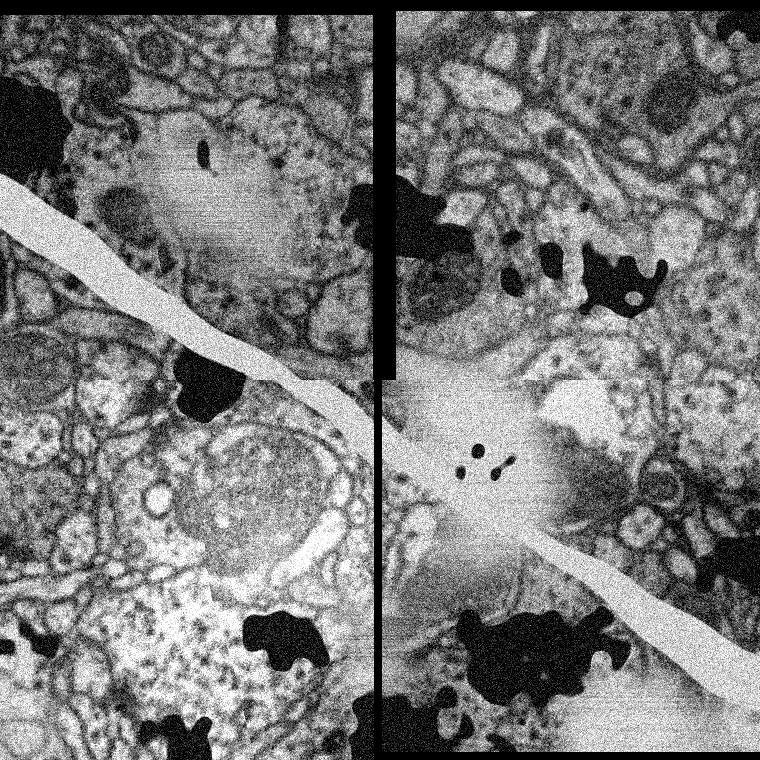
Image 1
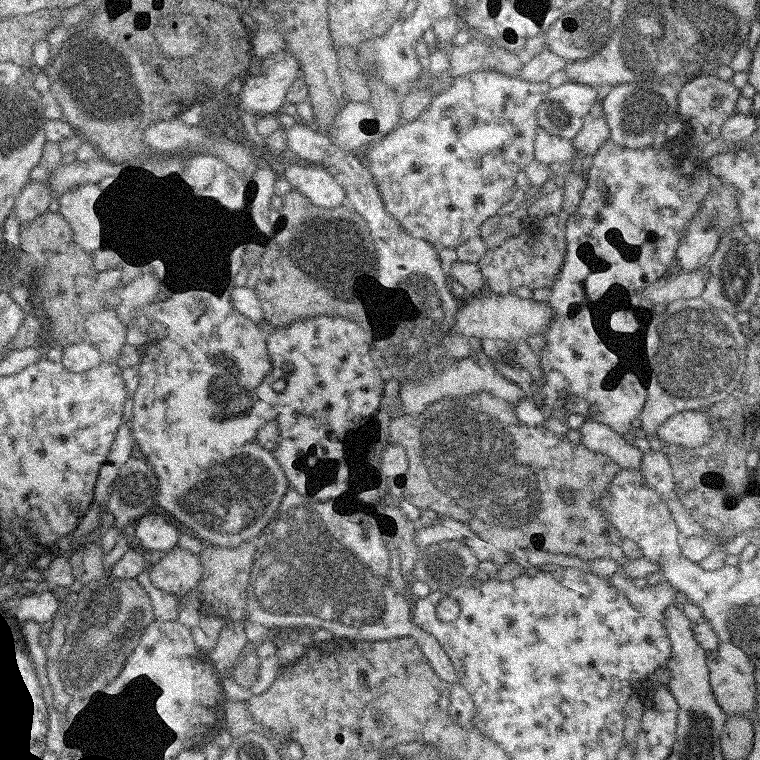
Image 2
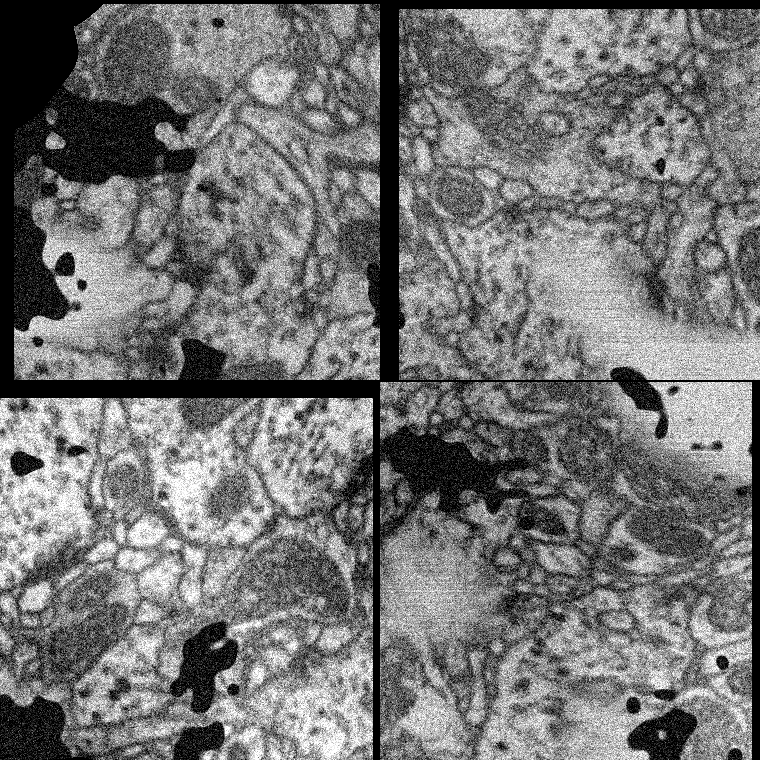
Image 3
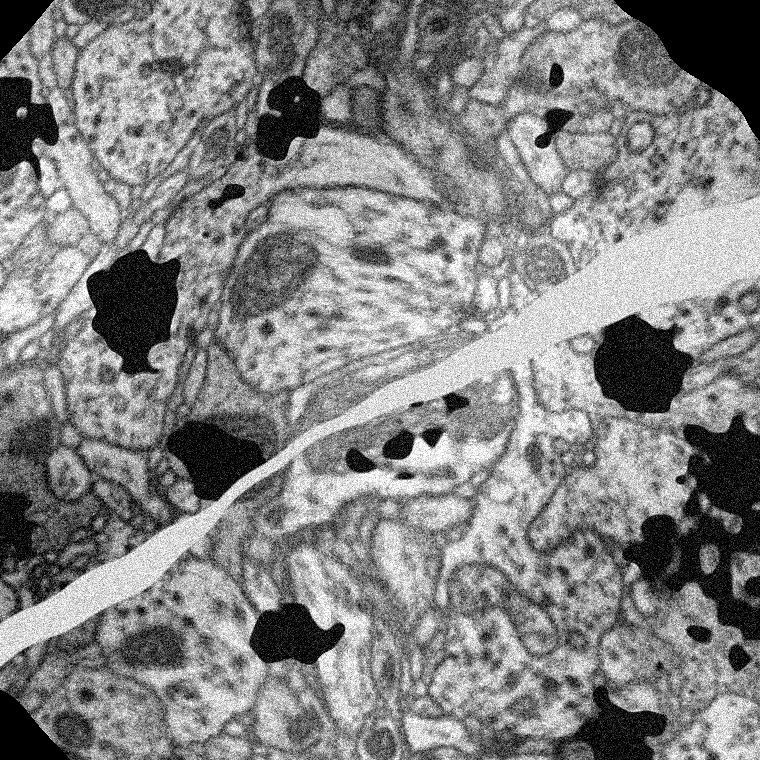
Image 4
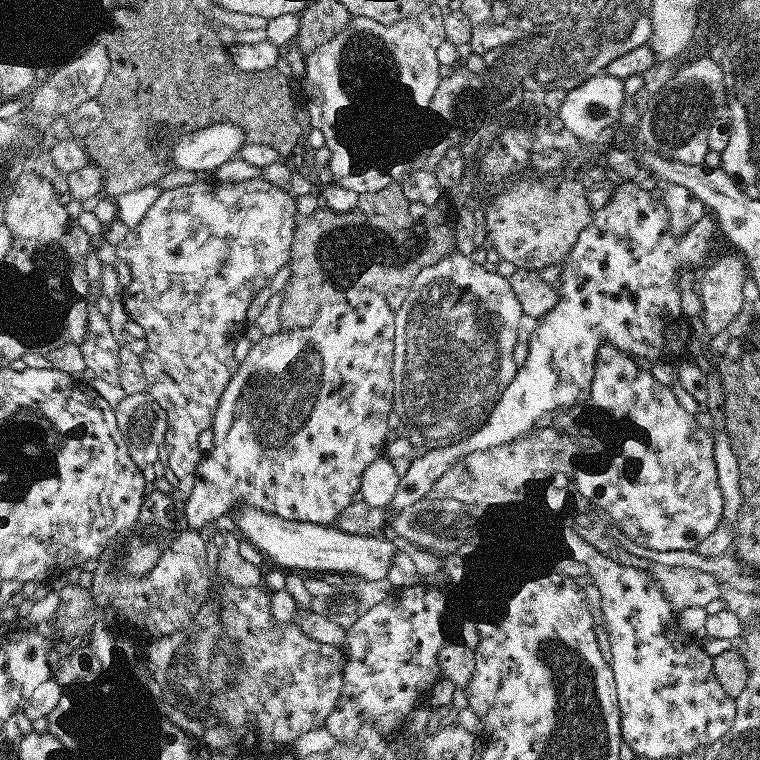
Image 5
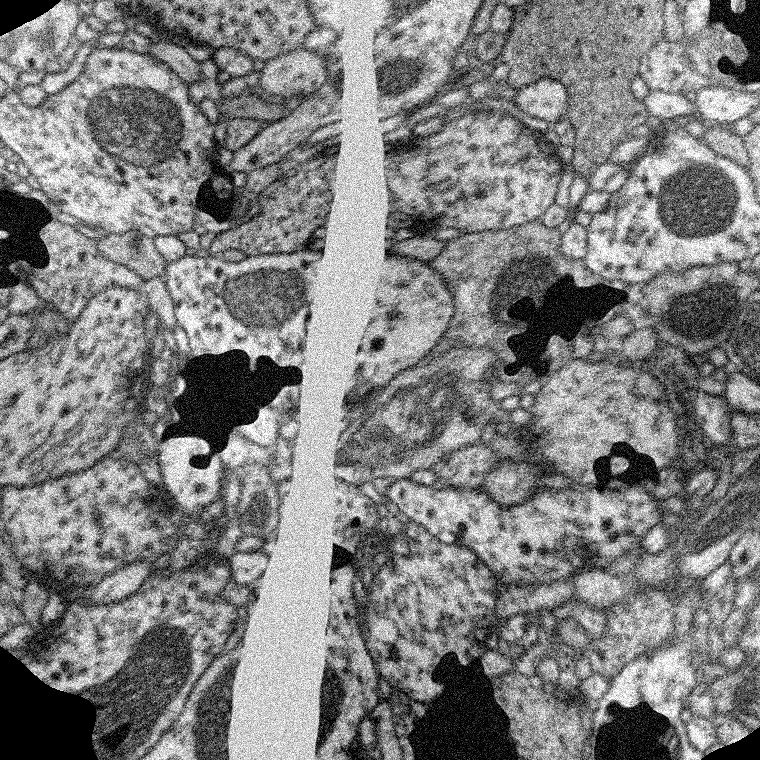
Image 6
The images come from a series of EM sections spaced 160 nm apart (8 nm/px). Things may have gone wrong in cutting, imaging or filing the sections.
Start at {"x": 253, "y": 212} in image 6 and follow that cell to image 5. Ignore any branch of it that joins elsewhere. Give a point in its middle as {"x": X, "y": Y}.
{"x": 142, "y": 422}

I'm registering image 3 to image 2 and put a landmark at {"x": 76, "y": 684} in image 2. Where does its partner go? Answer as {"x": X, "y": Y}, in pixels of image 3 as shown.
{"x": 47, "y": 683}

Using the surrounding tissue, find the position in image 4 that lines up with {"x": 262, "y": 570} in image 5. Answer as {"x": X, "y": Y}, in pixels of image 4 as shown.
{"x": 391, "y": 129}

